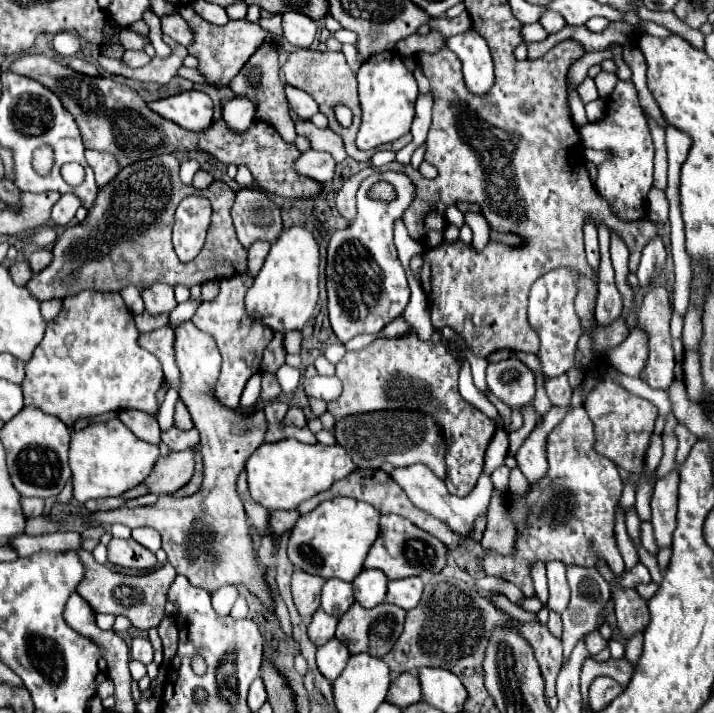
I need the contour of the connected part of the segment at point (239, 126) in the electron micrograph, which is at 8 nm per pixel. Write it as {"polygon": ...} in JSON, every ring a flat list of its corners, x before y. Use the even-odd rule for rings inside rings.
{"polygon":[[234,97,222,107,222,119,234,133,244,133,254,123,254,103,244,97]]}

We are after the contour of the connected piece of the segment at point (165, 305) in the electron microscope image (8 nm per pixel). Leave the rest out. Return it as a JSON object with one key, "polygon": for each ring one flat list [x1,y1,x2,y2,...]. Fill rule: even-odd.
{"polygon":[[156,283,156,287,144,289,142,297,144,297,144,303,146,303,146,311,150,315,170,313,178,305,176,299,174,299,174,289,168,287,166,283]]}

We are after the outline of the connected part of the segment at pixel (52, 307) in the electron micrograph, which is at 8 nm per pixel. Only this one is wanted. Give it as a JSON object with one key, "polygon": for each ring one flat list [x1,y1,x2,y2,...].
{"polygon":[[52,299,52,301,44,301,42,303,42,315,46,321,52,321,58,313,60,313,60,307,62,307,62,299]]}

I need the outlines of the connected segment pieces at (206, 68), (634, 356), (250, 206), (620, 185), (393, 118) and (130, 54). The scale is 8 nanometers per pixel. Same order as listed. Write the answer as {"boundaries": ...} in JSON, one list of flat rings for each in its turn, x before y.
{"boundaries":[[[182,5,180,7,180,15,186,19,188,25,192,25,192,29,196,31,196,39,194,39,194,45,188,47,188,53,192,57,198,59,198,71,200,75,204,77,206,85,212,85,216,89,222,89,222,87,228,87,230,81,236,77,236,73,244,67,244,63,248,61,248,57,268,39,274,39,274,41,280,41,280,37,268,33,266,29,262,29,258,23,248,23,246,19,230,20,226,25,218,26,208,23,196,15,196,11,192,11,192,7,188,5]],[[638,328,632,329,620,345,607,350,607,357,610,364,620,372,639,378,648,358,646,333]],[[240,189,232,205,232,221,238,241,248,249,254,241,274,243,282,233,282,217,276,203,260,189]],[[618,81,612,95,606,99,606,115,596,123,584,127,586,147,608,147,608,161,598,167,598,193,612,203,614,212,620,219,635,221,643,219,646,209,646,195,652,189,652,159,654,147,648,123,644,119,642,107,638,103,636,89,630,81]],[[396,51,370,57,358,71,358,95,362,107,362,123,356,135,356,147,362,151,390,143,410,131,414,119,414,103,418,97,418,85,414,75,404,67,402,57]],[[124,51,124,59,122,59,128,67,144,67,148,61,150,61,150,57,144,53,144,51]]]}

